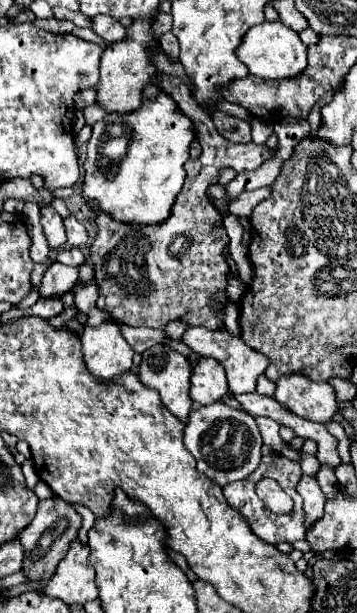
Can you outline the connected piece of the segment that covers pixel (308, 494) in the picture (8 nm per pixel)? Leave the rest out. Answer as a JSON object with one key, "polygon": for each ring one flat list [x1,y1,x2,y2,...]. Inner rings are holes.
{"polygon":[[302,475,298,485,296,485,296,491,298,495,304,499,304,513,306,513,306,527,310,527,316,519,322,517,324,513,324,493,322,489,318,487,318,481,316,477,310,477,310,475]]}

